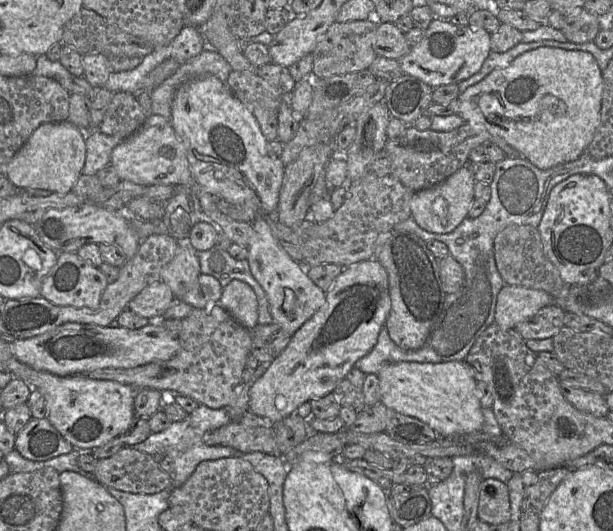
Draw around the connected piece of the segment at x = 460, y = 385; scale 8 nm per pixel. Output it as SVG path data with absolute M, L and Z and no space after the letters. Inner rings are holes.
M465 360L387 363L377 376L381 402L395 412L423 421L437 432L438 437L453 438L482 430L484 416L476 393L477 381Z

